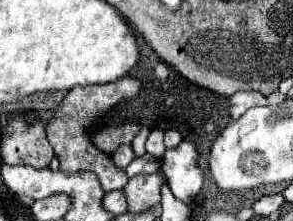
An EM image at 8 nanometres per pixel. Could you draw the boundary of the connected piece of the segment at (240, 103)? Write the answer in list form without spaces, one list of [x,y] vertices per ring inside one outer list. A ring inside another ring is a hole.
[[[234,93],[230,97],[230,115],[232,119],[238,119],[244,111],[248,111],[250,107],[256,107],[256,105],[268,105],[268,97],[262,97],[260,93]]]

